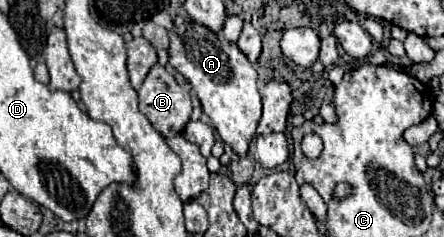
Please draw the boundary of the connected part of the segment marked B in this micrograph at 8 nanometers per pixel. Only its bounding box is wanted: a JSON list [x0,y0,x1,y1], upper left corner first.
[138,64,192,138]

